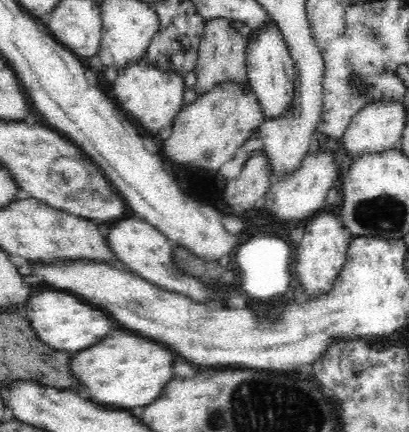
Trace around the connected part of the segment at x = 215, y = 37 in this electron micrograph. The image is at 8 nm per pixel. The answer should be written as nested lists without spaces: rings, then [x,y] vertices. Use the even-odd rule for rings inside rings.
[[[211,18],[205,22],[204,33],[200,40],[200,49],[196,64],[196,84],[194,85],[197,96],[205,94],[218,83],[226,79],[233,79],[237,83],[248,82],[246,65],[246,46],[248,37],[231,28],[229,18]]]

